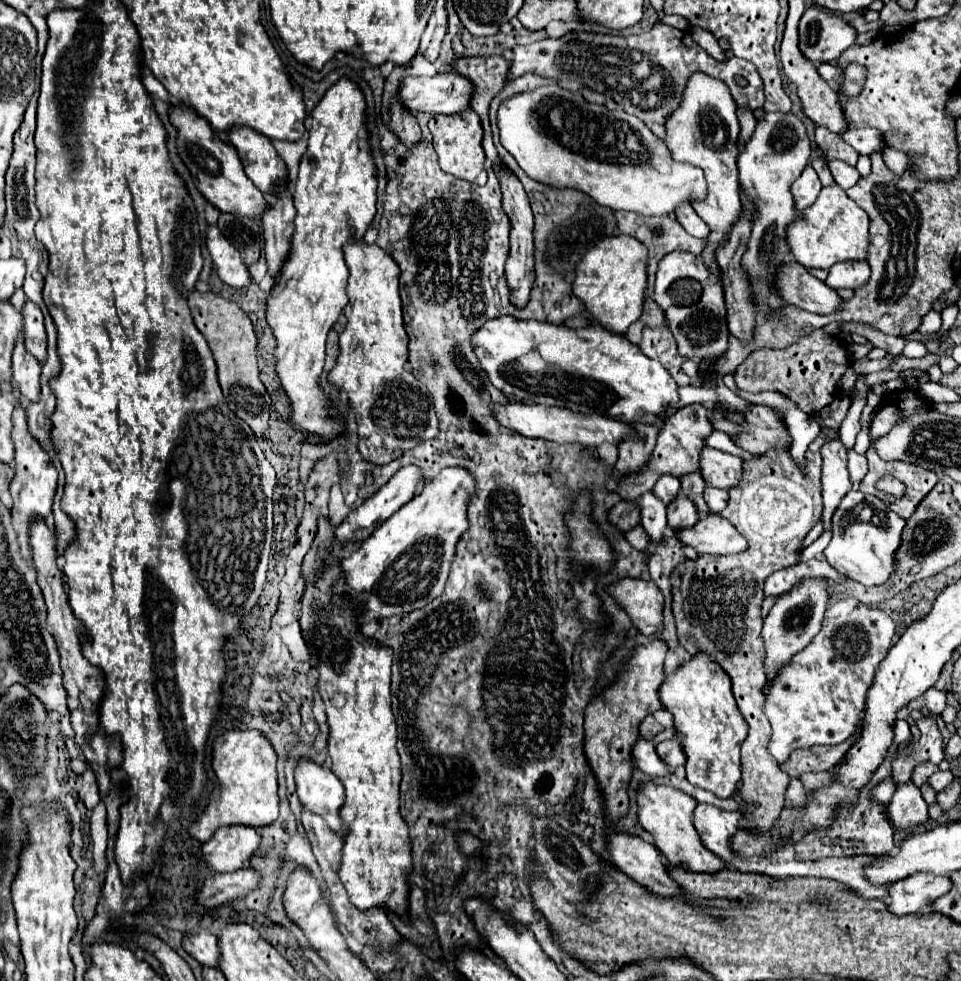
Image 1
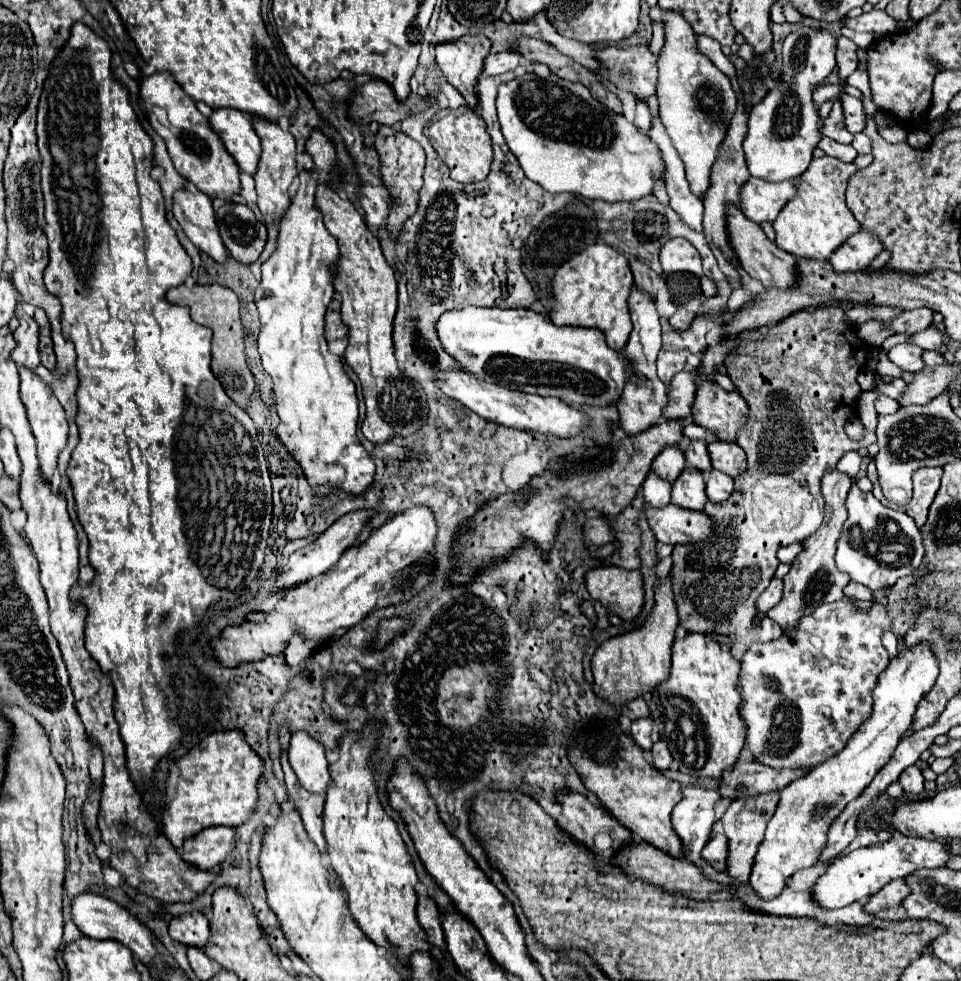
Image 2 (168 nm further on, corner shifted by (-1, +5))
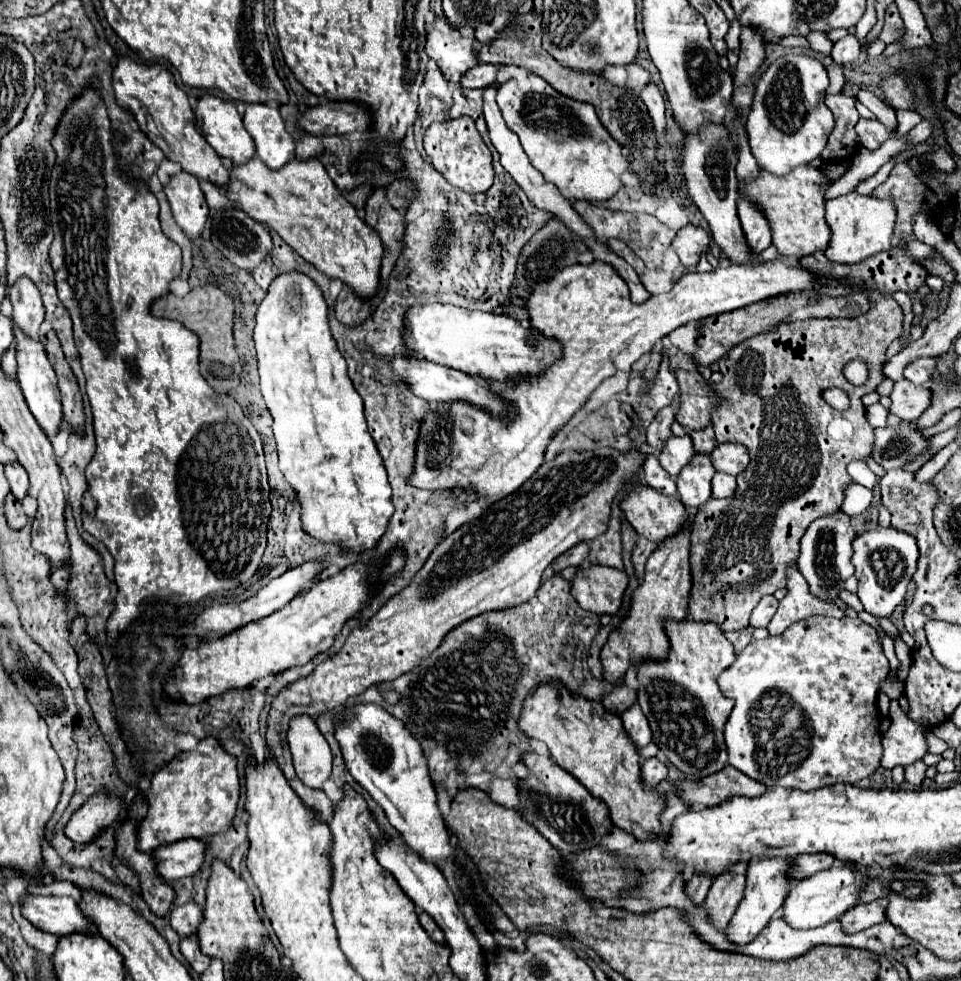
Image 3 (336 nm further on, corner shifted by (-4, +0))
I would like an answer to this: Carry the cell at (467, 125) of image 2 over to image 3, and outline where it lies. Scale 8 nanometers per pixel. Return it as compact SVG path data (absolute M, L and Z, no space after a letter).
M457 117L451 121L433 123L423 137L425 153L431 165L455 187L467 193L483 193L493 185L493 165L491 165L491 151L485 145L483 137L475 129L475 121L471 117Z

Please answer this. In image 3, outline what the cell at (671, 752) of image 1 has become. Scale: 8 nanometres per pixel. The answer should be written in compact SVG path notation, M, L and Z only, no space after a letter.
M657 757L643 761L641 769L643 769L643 781L647 787L657 787L667 777L667 765Z

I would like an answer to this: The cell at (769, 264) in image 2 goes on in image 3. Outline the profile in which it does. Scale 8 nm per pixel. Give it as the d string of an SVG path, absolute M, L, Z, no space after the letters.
M707 125L697 133L697 137L685 137L683 149L683 165L681 171L687 179L687 189L703 217L709 221L715 243L721 251L737 265L757 263L759 255L753 253L745 241L745 233L741 229L741 221L737 217L737 179L735 179L737 155L729 141L729 133L725 125Z

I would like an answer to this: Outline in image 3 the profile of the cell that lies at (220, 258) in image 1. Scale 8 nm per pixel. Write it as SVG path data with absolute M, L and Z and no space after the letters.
M183 171L171 177L171 181L165 185L165 193L181 231L191 241L201 239L205 223L209 221L209 207L205 203L199 181Z

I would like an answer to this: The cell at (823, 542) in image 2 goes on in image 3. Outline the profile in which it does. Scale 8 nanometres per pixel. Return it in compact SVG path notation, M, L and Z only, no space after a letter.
M841 509L809 525L805 537L801 539L801 553L797 557L797 567L805 577L805 581L809 583L813 597L833 603L839 597L839 593L845 589L845 581L853 575L853 565L849 561L853 537L855 537L855 531L851 525L851 517Z

